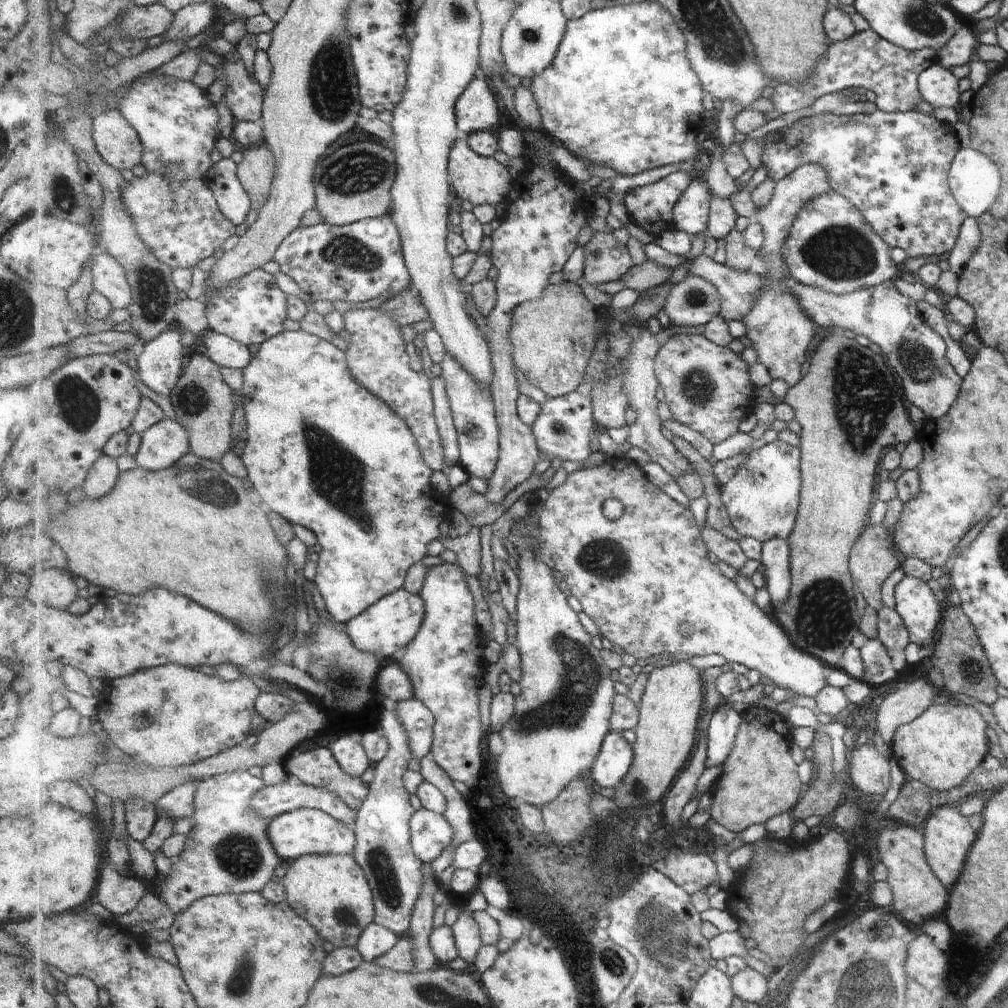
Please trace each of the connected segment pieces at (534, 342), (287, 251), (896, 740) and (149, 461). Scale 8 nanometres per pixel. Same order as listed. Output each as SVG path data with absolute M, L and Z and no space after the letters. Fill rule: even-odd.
M563 280L558 284L549 284L543 298L523 302L513 312L511 352L517 371L525 374L551 399L563 398L575 392L583 382L591 352L598 344L597 323L600 316L601 311L577 283ZM551 370L559 378L559 386L549 384Z
M390 214L364 219L345 226L319 224L297 228L285 238L273 261L314 301L369 302L377 298L391 301L409 292L412 276L404 258L400 233Z
M937 704L932 705L919 714L912 722L897 726L890 742L892 758L897 762L906 779L921 782L923 786L933 791L947 791L956 788L965 780L965 776L981 765L988 753L988 741L985 738L986 728L979 712L965 704Z
M161 420L141 434L141 448L134 457L138 467L161 471L191 453L189 434L176 420Z

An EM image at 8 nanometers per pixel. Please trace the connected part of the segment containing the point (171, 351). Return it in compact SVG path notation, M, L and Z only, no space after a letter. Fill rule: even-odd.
M173 329L162 333L153 341L143 344L143 352L137 356L139 379L151 390L161 396L169 398L173 388L177 387L177 382L181 379L185 370L188 350L181 344L183 331Z

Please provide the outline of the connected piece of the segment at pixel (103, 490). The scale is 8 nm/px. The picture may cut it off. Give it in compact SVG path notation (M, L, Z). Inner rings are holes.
M103 455L90 471L81 495L91 498L91 500L105 498L105 496L109 496L115 490L119 476L117 460L110 458L108 455Z

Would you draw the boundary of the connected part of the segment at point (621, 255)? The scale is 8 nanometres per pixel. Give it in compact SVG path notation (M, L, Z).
M595 232L585 250L584 278L595 287L619 280L634 266L629 248L618 242L611 232Z

